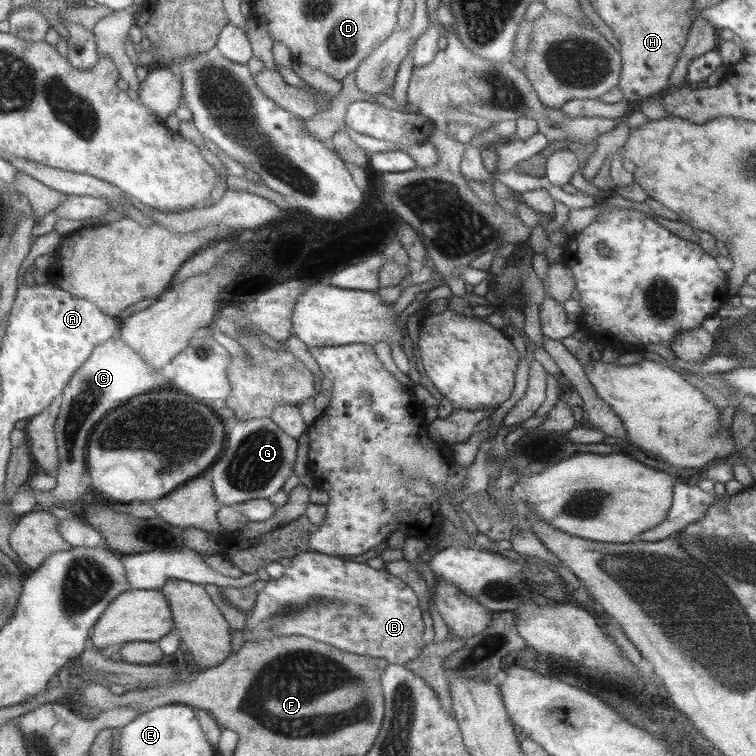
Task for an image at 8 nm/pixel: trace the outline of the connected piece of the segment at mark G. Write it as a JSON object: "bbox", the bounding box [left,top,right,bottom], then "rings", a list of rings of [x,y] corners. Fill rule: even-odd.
{"bbox":[208,419,298,508],"rings":[[[252,419],[238,421],[232,431],[227,433],[224,448],[215,463],[208,468],[208,475],[220,506],[237,508],[240,503],[251,499],[270,499],[274,494],[281,494],[283,484],[293,475],[296,462],[298,441],[286,435],[271,419]]]}

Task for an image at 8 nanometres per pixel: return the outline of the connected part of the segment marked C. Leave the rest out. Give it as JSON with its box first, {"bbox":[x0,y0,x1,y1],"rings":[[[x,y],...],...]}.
{"bbox":[48,332,174,514],"rings":[[[116,332],[108,340],[94,347],[92,355],[70,378],[61,395],[61,408],[55,425],[60,469],[56,474],[56,488],[52,488],[48,492],[56,501],[62,501],[59,508],[71,513],[81,514],[82,511],[75,509],[74,505],[80,497],[91,490],[86,469],[86,449],[94,424],[110,410],[118,408],[120,404],[126,404],[130,398],[134,398],[134,394],[136,396],[146,394],[154,388],[174,388],[172,382],[164,380],[161,371],[148,366],[140,354],[136,354],[128,343],[117,337],[118,333],[120,332]]]}

